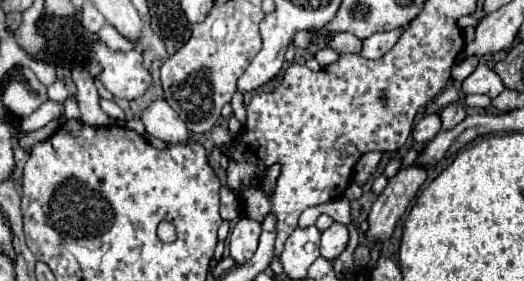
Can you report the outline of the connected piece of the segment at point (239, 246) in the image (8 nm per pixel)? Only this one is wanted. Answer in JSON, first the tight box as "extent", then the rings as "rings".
{"extent":[230,217,260,265],"rings":[[[240,217],[240,221],[234,225],[230,233],[230,257],[236,261],[236,265],[246,263],[252,255],[254,249],[258,247],[258,237],[260,237],[260,223],[248,217]]]}

